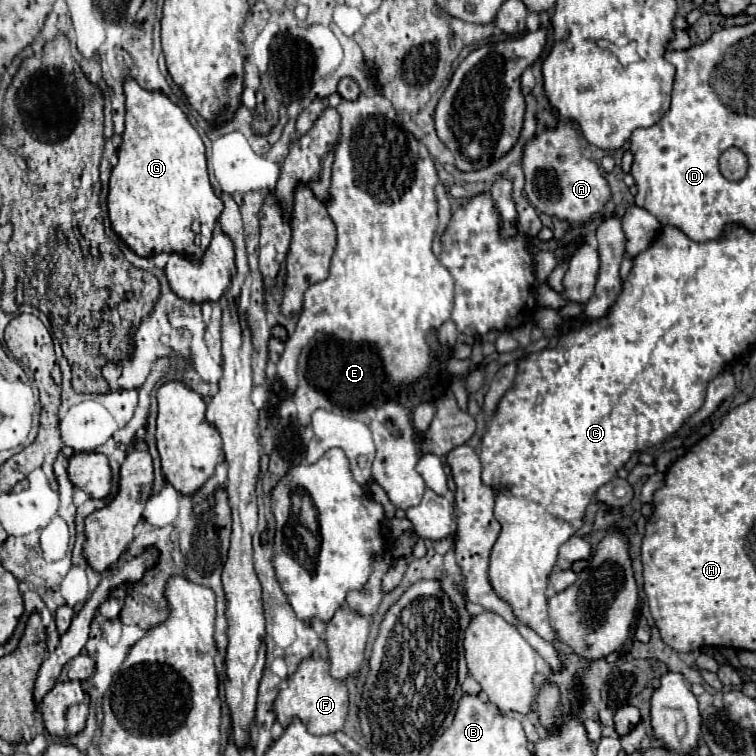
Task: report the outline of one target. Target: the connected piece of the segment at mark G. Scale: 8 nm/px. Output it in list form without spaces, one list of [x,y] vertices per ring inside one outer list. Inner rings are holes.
[[[135,79],[125,81],[127,117],[123,143],[119,147],[119,163],[111,173],[109,187],[109,219],[113,231],[125,241],[139,257],[151,257],[157,253],[177,253],[193,263],[201,263],[205,249],[209,247],[215,221],[223,211],[223,201],[213,193],[205,163],[205,145],[189,123],[187,115],[171,103],[163,93],[151,93],[137,85]],[[193,221],[199,221],[199,235],[191,229]]]

